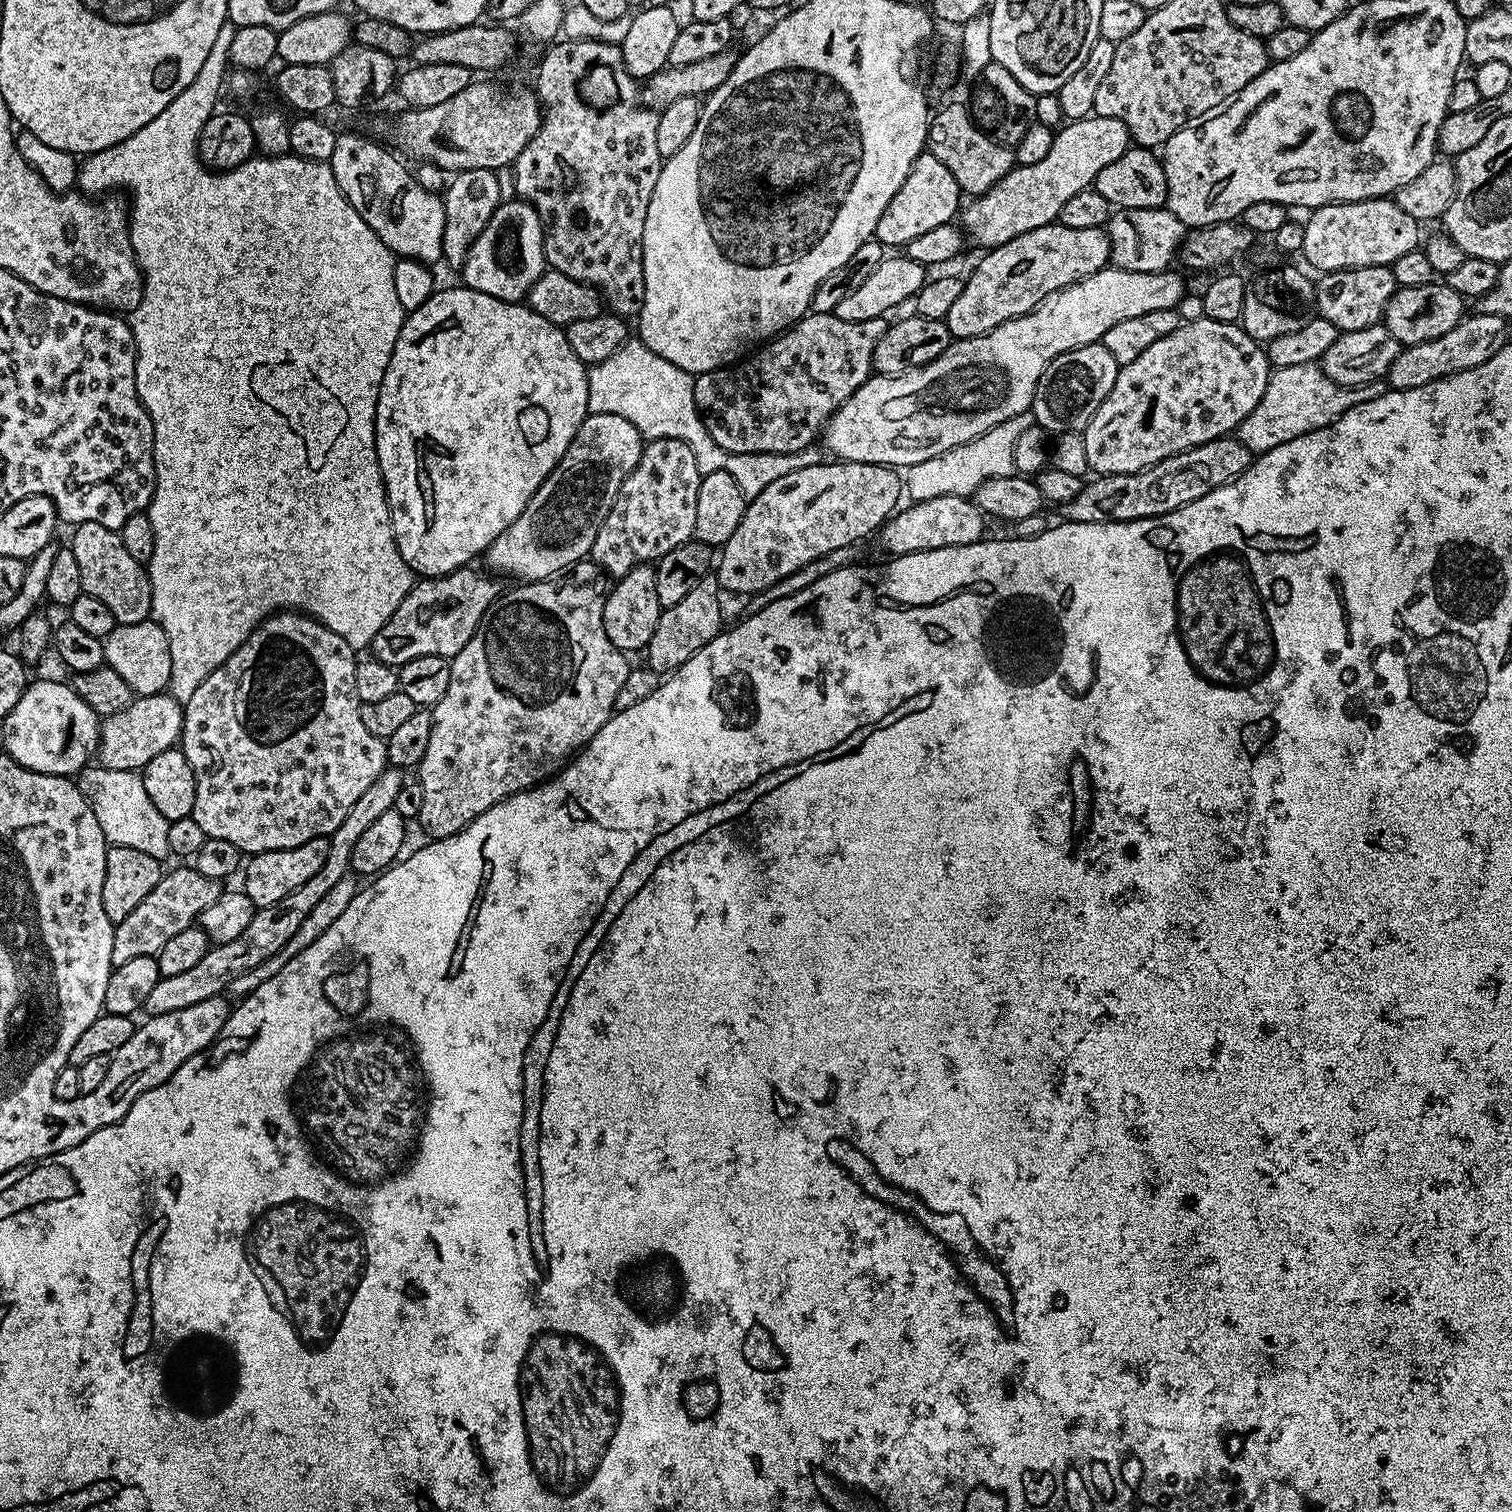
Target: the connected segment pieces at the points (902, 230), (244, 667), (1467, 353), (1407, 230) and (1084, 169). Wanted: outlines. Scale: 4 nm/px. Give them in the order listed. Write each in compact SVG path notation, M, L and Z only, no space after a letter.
M925 150L910 166L906 182L898 186L898 194L894 194L886 210L882 210L882 218L878 218L874 238L889 249L903 249L914 242L914 238L934 230L934 226L953 223L961 208L962 193L958 182L954 182L954 174L950 174L950 170L946 170L946 166L942 166L942 162L938 162L932 152Z
M277 610L257 626L234 654L214 674L202 682L202 686L194 690L194 693L183 703L184 722L181 732L180 750L169 750L158 754L158 758L150 758L150 762L143 768L142 775L146 794L150 794L150 802L154 802L160 816L165 816L169 822L178 818L191 816L198 823L207 839L221 838L221 840L233 843L242 854L253 856L262 852L274 850L286 850L302 846L302 842L310 842L310 838L319 836L331 837L338 826L342 826L342 818L350 814L350 806L358 802L359 796L364 793L389 767L388 745L380 740L362 723L360 717L361 702L354 690L354 670L358 659L357 649L346 642L346 638L338 638L334 630L330 630L325 624L320 624L313 616L295 610Z
M1476 312L1465 315L1458 326L1442 334L1442 338L1401 347L1398 358L1394 358L1394 366L1390 366L1388 371L1387 387L1392 390L1414 390L1414 386L1426 386L1426 382L1482 366L1486 358L1494 358L1494 354L1498 354L1498 350L1509 343L1508 324L1505 317Z
M1395 199L1351 200L1349 204L1323 204L1315 209L1304 224L1303 259L1308 259L1309 269L1317 268L1317 273L1337 272L1347 268L1366 266L1391 266L1402 254L1420 248L1421 221L1410 218L1402 211Z
M1093 114L1085 120L1065 123L1053 135L1050 154L1046 154L1046 158L1033 164L1013 166L1010 174L986 190L986 194L969 199L963 205L962 220L964 216L967 239L981 244L981 249L991 250L1010 242L1010 238L1018 238L1018 234L1053 223L1067 200L1074 198L1078 190L1093 187L1098 170L1122 158L1129 147L1128 131L1118 118Z

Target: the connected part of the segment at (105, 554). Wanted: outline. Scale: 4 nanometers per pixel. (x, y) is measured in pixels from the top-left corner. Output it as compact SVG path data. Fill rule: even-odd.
M98 522L77 524L71 532L70 547L78 561L78 571L82 574L83 595L103 602L110 614L114 614L117 624L137 624L149 619L152 614L152 591L148 569L134 562L126 546L122 546L120 533Z

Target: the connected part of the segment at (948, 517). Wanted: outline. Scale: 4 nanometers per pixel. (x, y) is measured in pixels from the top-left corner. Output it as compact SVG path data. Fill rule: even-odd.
M939 496L929 500L917 500L907 505L909 508L901 507L899 511L888 517L884 521L884 527L879 529L880 544L886 551L892 552L893 557L905 556L911 552L925 552L926 550L938 550L939 548L949 548L950 546L966 546L967 544L977 544L985 539L984 523L986 517L980 508L966 496Z

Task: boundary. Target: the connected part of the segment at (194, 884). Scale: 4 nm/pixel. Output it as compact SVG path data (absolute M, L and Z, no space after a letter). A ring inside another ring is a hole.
M194 866L176 868L173 872L165 871L161 875L158 886L154 886L154 890L150 890L150 894L146 894L146 898L142 898L142 902L138 902L138 907L132 913L126 914L126 918L122 918L120 924L115 925L113 968L131 962L134 958L159 954L162 946L166 946L166 942L170 942L170 938L174 938L174 934L193 927L199 921L202 910L206 910L206 906L211 906L213 902L218 902L221 891L221 881L206 878L206 874L198 874L198 870Z

